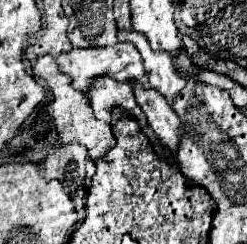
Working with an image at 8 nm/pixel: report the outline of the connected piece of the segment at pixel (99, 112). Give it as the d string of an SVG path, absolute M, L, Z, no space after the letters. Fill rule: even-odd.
M99 75L99 77L91 79L91 87L89 87L87 95L89 95L89 103L91 103L91 109L93 109L97 119L111 121L109 109L119 105L125 113L129 113L131 117L137 119L137 123L143 127L143 131L147 131L147 135L151 135L151 141L155 143L155 147L159 147L159 153L163 155L163 147L161 147L159 139L155 137L155 133L149 129L145 115L143 115L141 107L137 105L133 89L131 89L129 83L115 81L109 75Z

